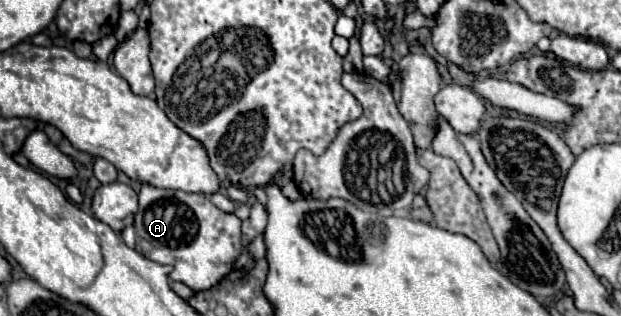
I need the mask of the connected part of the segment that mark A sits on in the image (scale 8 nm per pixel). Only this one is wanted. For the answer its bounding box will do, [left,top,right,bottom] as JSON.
[122,184,242,292]

